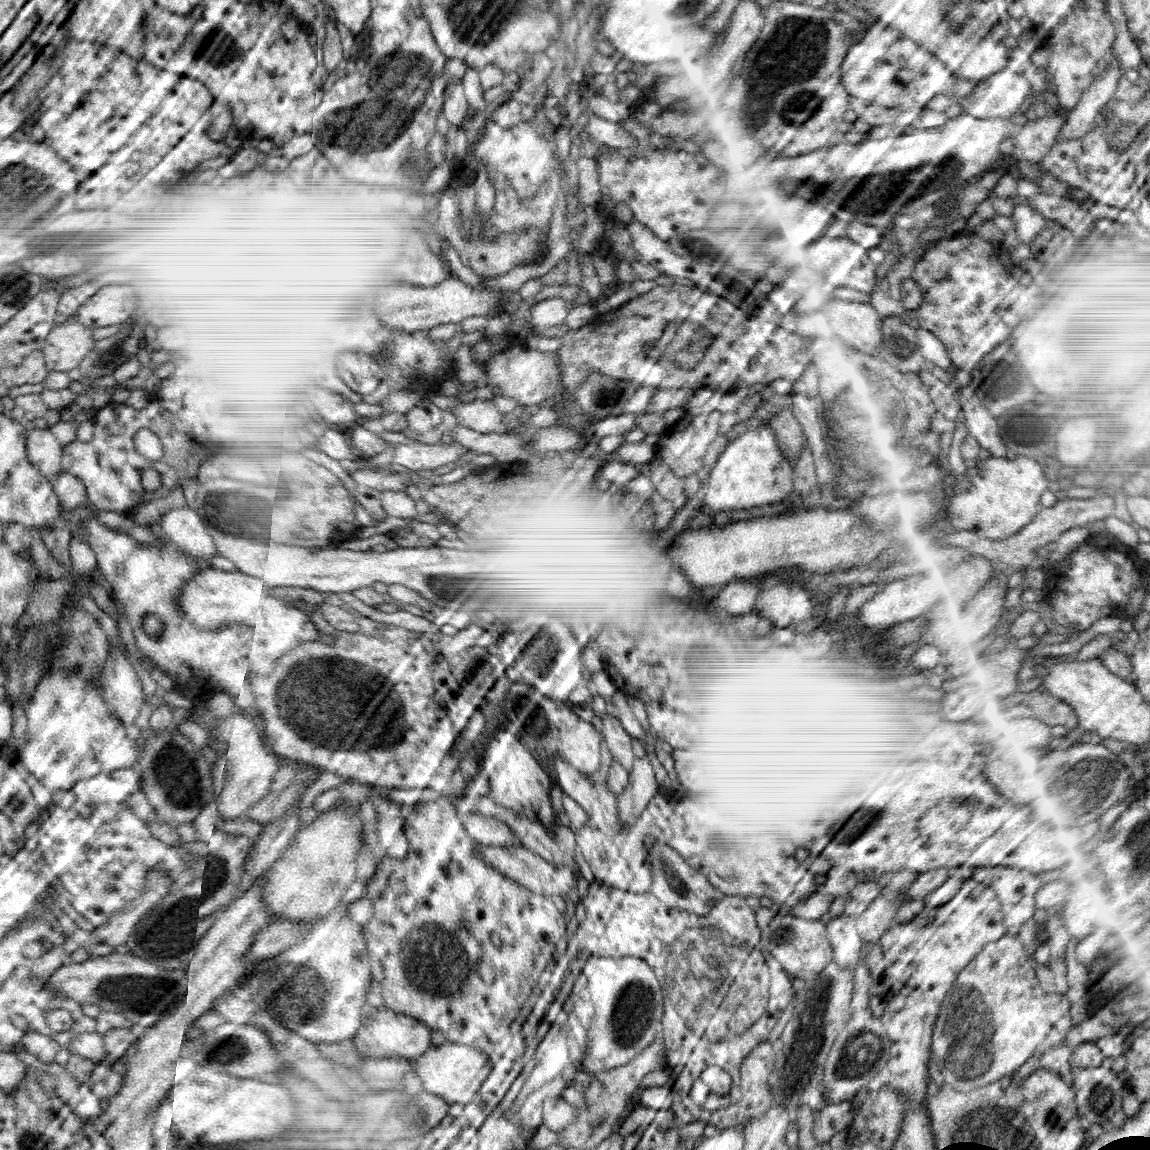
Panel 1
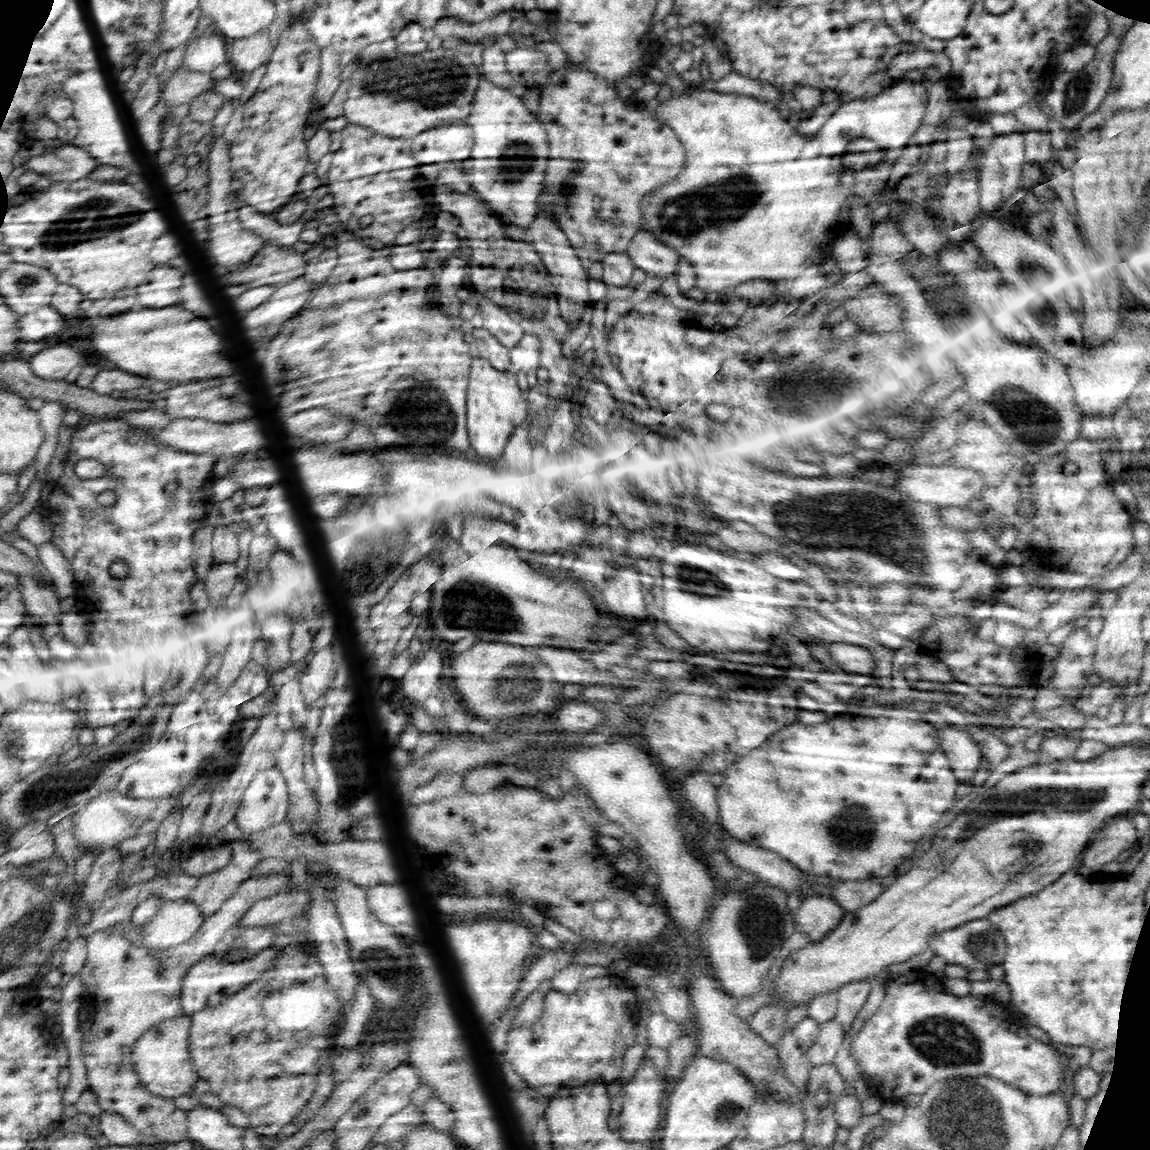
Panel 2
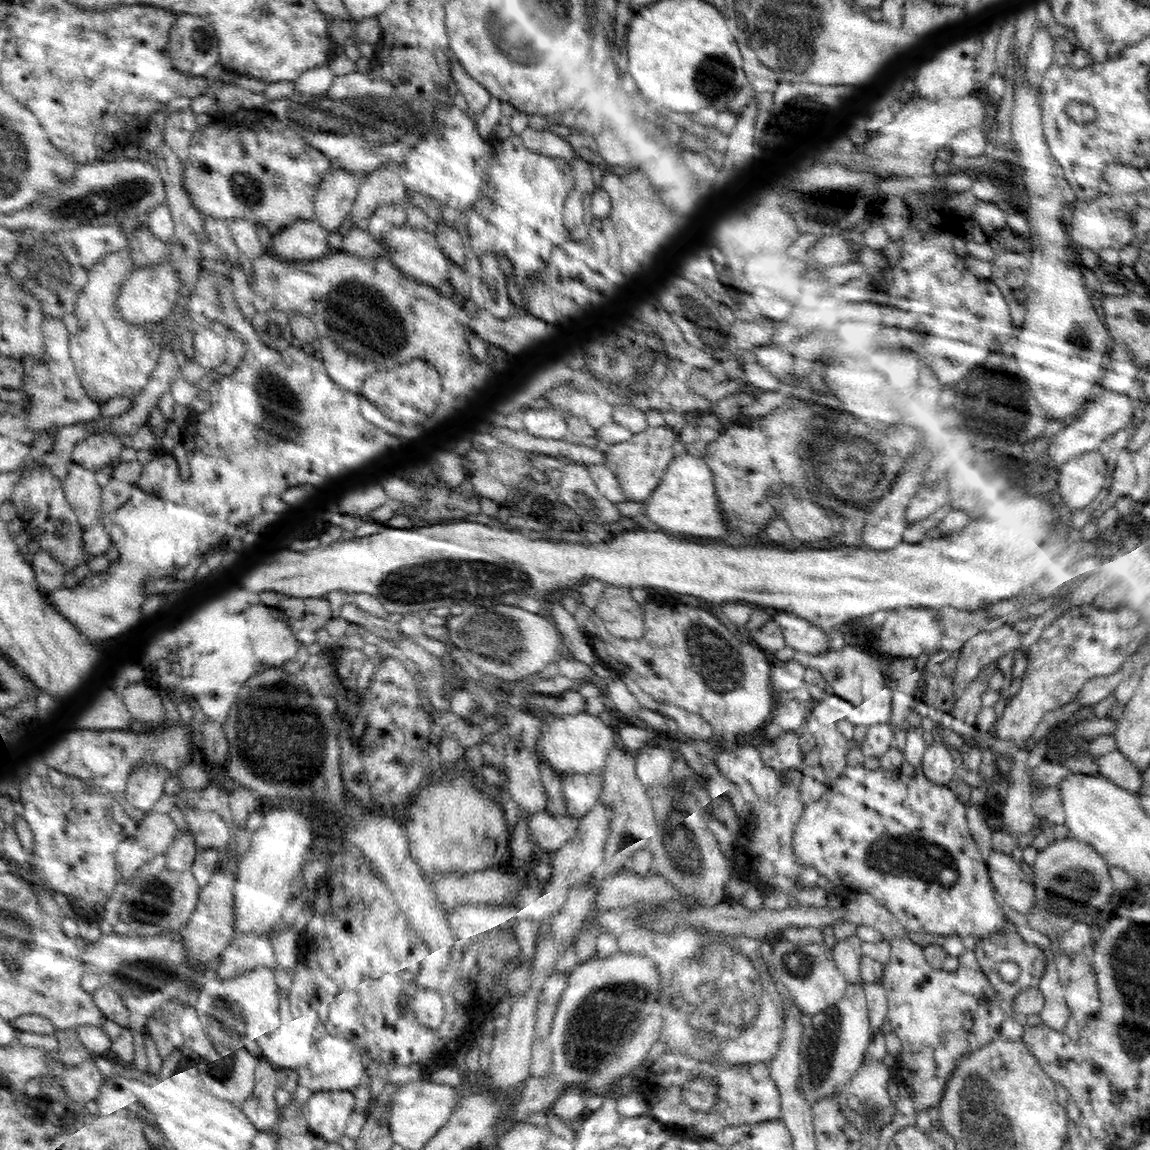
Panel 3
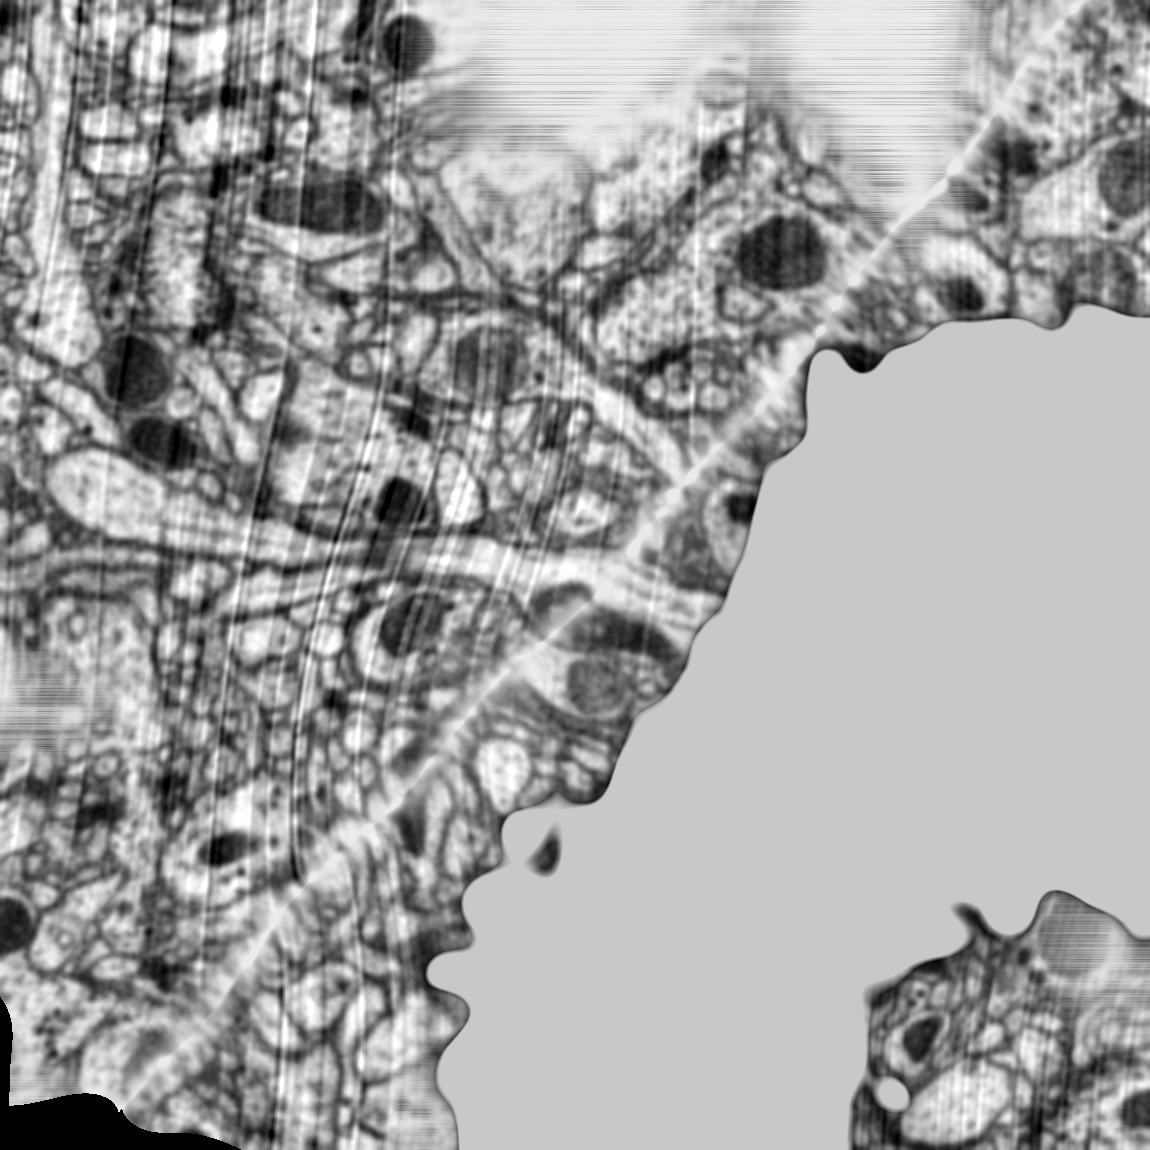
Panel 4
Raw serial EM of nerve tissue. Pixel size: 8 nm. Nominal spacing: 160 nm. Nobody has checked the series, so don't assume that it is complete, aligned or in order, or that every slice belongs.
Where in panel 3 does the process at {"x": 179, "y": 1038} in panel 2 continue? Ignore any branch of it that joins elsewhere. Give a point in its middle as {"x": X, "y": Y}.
{"x": 770, "y": 1145}

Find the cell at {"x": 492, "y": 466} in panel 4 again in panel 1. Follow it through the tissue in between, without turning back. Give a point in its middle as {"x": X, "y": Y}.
{"x": 684, "y": 443}

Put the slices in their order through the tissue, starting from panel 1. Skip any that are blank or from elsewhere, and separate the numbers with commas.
1, 3, 4, 2

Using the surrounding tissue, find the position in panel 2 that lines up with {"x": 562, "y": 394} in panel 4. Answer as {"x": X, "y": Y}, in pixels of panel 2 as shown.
{"x": 581, "y": 365}

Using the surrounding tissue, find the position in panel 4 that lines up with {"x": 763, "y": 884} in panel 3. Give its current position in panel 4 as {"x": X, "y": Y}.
{"x": 377, "y": 894}

